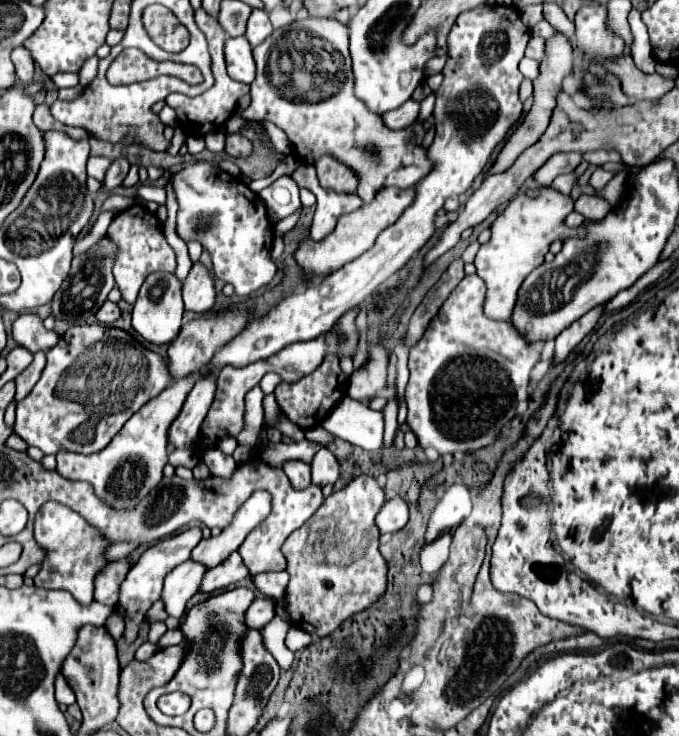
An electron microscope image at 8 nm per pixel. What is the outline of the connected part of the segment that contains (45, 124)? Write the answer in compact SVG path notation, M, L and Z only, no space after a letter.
M38 104L36 112L34 112L34 124L38 124L38 128L42 132L46 130L66 130L66 128L76 128L76 126L66 126L58 120L54 120L54 116L50 114L50 106L48 104Z

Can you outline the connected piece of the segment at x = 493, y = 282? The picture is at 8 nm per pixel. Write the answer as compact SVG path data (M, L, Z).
M542 188L538 198L528 198L526 194L518 194L506 210L492 224L492 238L480 246L474 266L476 274L486 282L486 304L484 314L492 320L512 320L514 304L518 298L520 284L524 278L544 262L544 256L552 244L552 240L564 240L564 232L572 232L572 236L582 236L580 228L566 228L564 218L574 210L574 200L570 196L562 196L552 188Z

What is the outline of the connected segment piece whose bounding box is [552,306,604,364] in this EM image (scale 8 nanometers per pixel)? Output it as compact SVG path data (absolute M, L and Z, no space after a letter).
M604 306L590 310L586 316L582 316L580 320L570 324L566 330L562 330L556 336L556 348L554 348L552 364L560 364L560 362L564 362L570 356L570 352L580 344L580 340L596 326L596 322L598 322L598 318L602 314L602 308Z

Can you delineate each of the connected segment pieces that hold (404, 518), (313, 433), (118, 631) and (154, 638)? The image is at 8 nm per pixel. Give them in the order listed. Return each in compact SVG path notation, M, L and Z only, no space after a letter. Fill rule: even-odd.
M402 498L388 500L376 516L376 526L380 528L380 534L398 532L406 526L406 522L408 522L408 506Z
M310 428L310 430L306 430L306 440L310 440L310 442L316 442L316 444L320 444L322 448L326 448L328 444L332 444L334 442L334 436L330 436L324 428Z
M114 610L114 614L110 616L110 620L106 620L104 628L108 630L108 634L114 638L114 640L120 640L122 638L122 630L124 630L124 620L122 620L122 610Z
M155 621L149 624L148 640L156 644L159 638L167 631L167 627L163 621Z

